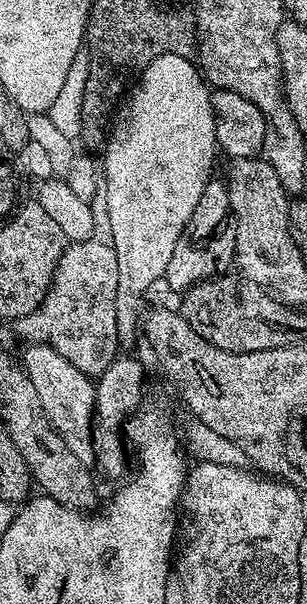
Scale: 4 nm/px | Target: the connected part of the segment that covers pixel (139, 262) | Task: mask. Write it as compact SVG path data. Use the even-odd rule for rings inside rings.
M160 55L155 57L145 67L136 80L135 86L128 92L127 98L117 107L115 118L111 123L111 130L103 144L103 197L107 201L107 213L111 225L111 237L115 241L115 257L119 261L119 289L115 297L115 309L117 310L117 337L122 344L133 343L139 339L139 315L137 319L137 306L145 295L145 290L153 282L164 280L167 261L171 261L171 253L175 253L175 244L183 233L183 225L187 225L187 217L191 217L195 205L199 205L199 197L203 197L203 189L209 184L213 171L213 158L219 155L217 138L215 137L215 117L213 116L213 100L210 88L201 74L198 64L193 59L184 59L178 55Z

